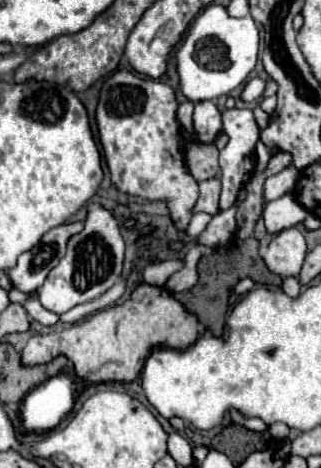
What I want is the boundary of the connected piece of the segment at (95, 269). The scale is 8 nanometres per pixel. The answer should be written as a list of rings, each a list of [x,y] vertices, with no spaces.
[[[91,205],[85,217],[85,229],[73,235],[67,243],[67,255],[59,261],[55,269],[47,275],[45,283],[37,291],[37,299],[41,305],[57,315],[73,309],[75,305],[93,301],[109,291],[123,273],[125,261],[125,243],[119,231],[117,219],[113,219],[111,211],[101,205]]]

